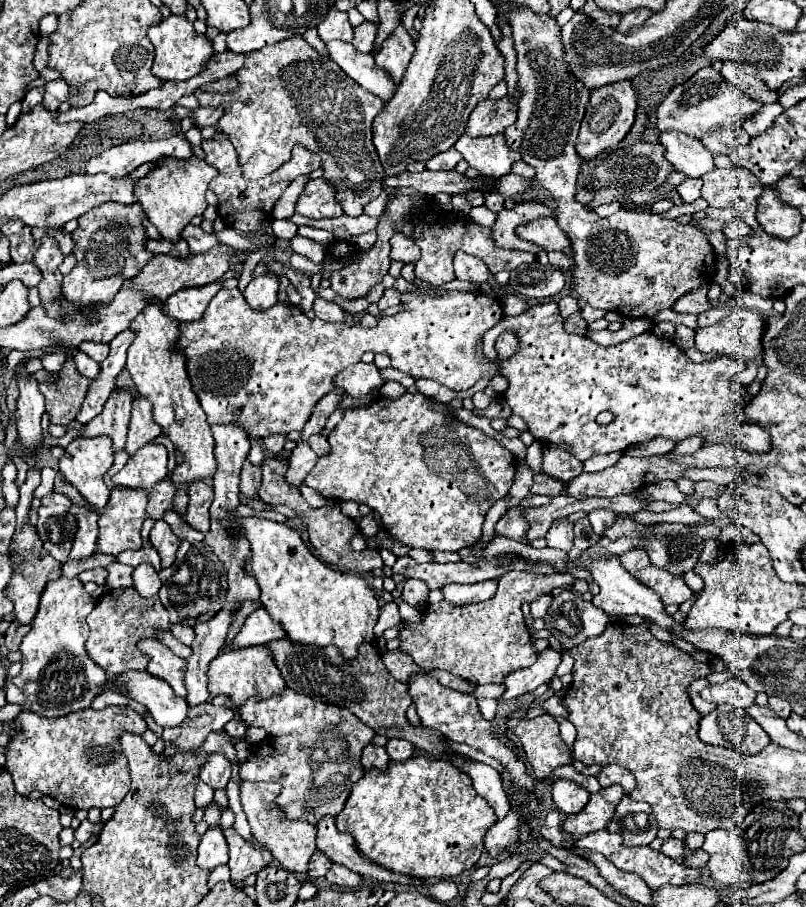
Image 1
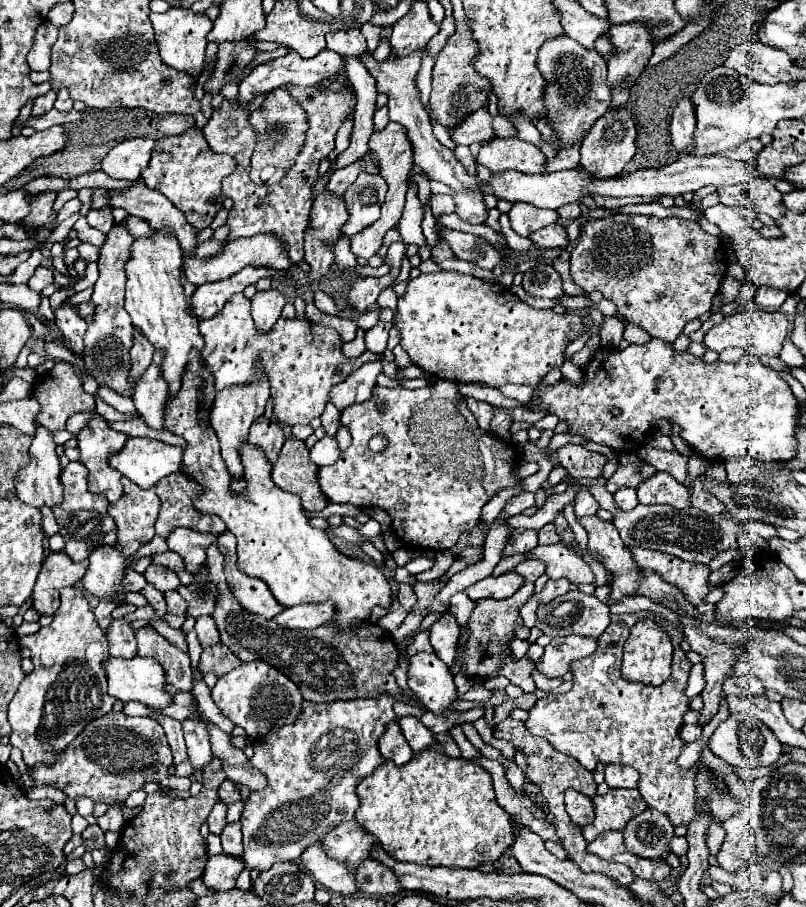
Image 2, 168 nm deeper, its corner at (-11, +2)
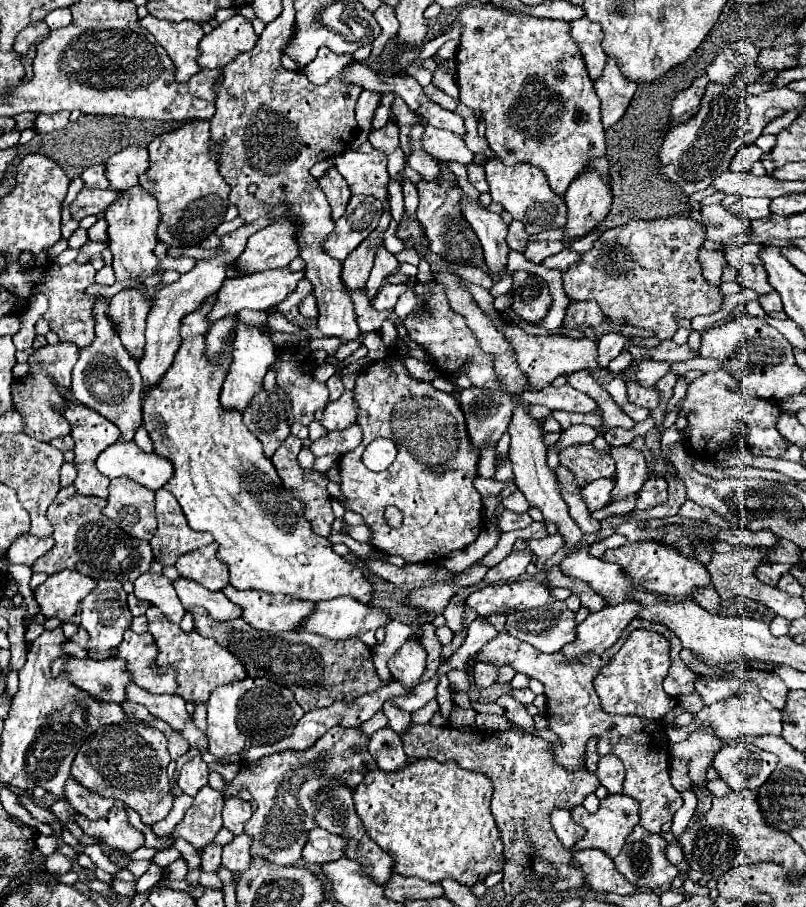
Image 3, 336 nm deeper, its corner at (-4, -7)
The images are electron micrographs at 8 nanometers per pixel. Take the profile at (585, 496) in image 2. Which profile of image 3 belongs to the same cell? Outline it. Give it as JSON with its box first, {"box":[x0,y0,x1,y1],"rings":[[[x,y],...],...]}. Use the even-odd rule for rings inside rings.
{"box":[581,479,615,513],"rings":[[[599,479],[595,483],[589,483],[587,487],[581,489],[581,495],[583,495],[583,503],[587,505],[589,513],[605,507],[609,503],[609,493],[611,493],[611,487],[613,487],[615,479]]]}

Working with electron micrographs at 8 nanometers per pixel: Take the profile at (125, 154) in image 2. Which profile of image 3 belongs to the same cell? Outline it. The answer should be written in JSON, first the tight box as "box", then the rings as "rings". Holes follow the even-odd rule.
{"box":[105,147,149,191],"rings":[[[127,147],[109,157],[105,163],[105,175],[109,179],[111,189],[127,191],[137,185],[137,177],[147,171],[149,155],[143,147]]]}

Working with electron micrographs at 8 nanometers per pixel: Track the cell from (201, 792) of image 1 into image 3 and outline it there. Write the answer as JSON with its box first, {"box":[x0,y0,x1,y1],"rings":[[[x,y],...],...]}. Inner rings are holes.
{"box":[201,841,221,871],"rings":[[[211,841],[203,847],[203,853],[201,853],[201,865],[205,871],[217,871],[221,863],[221,845]]]}

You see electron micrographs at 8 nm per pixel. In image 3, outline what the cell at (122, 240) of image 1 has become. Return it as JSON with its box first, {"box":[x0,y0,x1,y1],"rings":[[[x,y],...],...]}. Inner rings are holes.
{"box":[71,295,141,441],"rings":[[[97,295],[93,309],[95,339],[89,347],[81,349],[79,361],[73,367],[71,393],[81,405],[97,411],[99,415],[115,423],[121,431],[121,441],[129,441],[135,435],[135,429],[141,425],[141,375],[135,359],[131,359],[127,351],[123,351],[119,335],[107,317],[109,297]]]}

